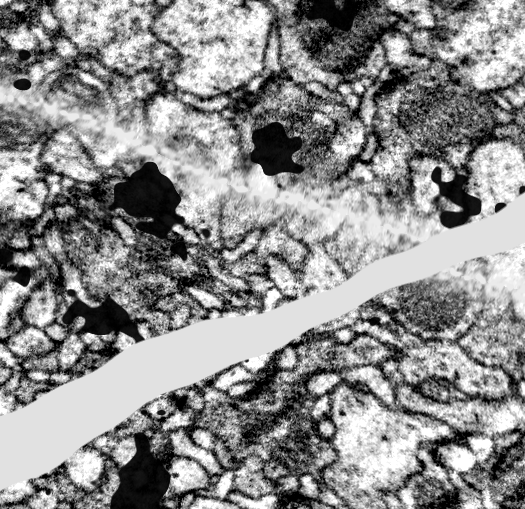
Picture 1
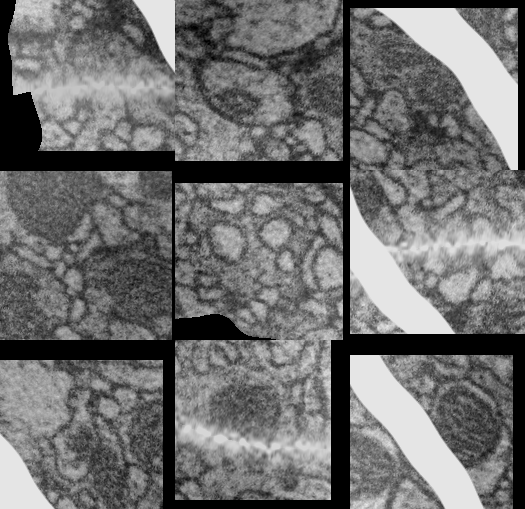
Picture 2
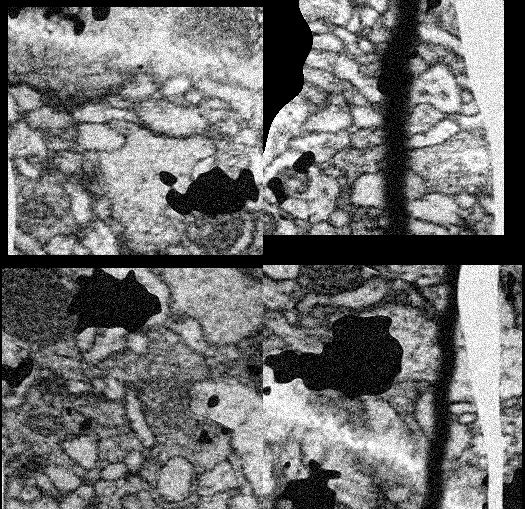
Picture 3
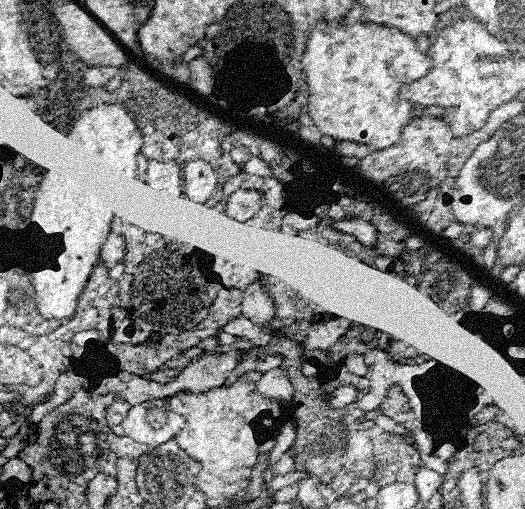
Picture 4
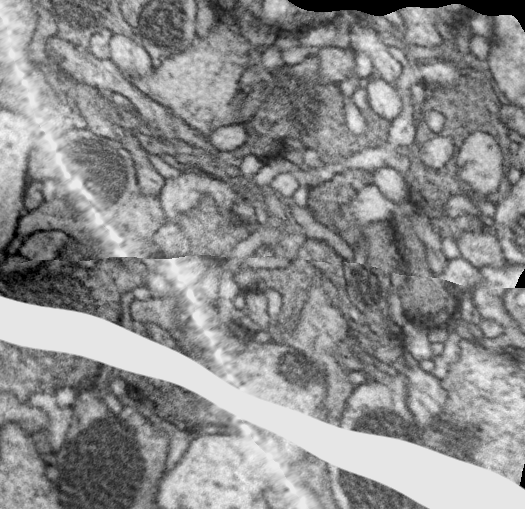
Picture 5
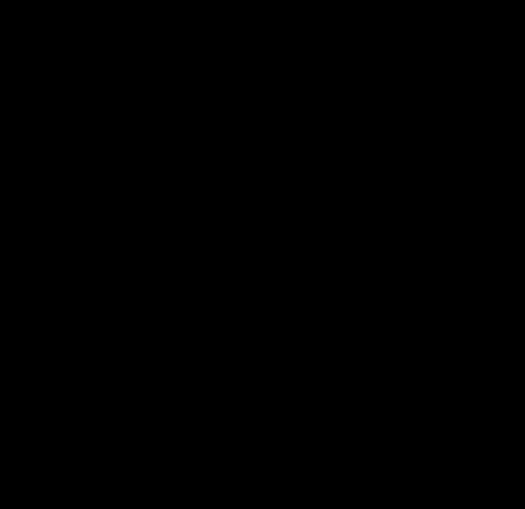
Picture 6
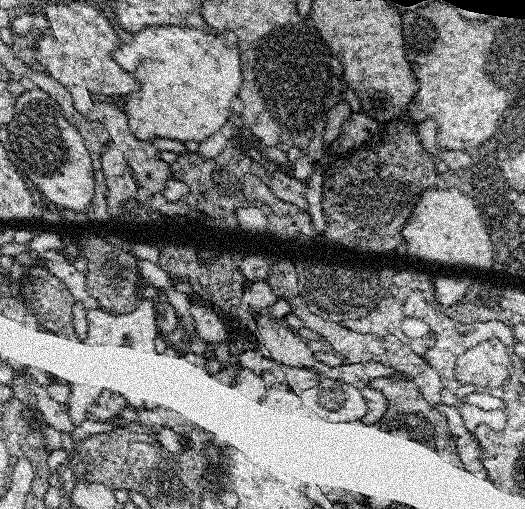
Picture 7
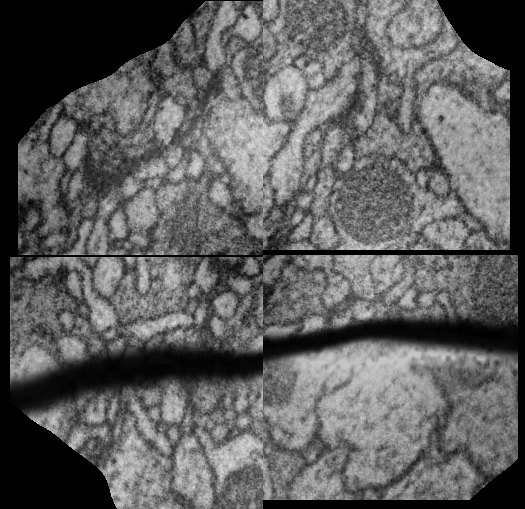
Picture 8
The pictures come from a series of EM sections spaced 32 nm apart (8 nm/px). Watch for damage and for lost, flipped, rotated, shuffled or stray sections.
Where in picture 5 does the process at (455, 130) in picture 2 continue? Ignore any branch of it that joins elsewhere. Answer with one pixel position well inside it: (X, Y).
(270, 54)

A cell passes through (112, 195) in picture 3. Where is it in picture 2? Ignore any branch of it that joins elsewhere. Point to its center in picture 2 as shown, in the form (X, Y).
(33, 403)

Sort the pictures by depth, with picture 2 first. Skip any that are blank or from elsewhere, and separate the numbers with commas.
2, 1, 5, 8, 4, 7, 3

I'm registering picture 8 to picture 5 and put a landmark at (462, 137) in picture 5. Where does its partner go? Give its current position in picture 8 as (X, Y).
(48, 346)

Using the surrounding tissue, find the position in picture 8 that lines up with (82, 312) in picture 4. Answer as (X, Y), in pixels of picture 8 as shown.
(414, 122)

